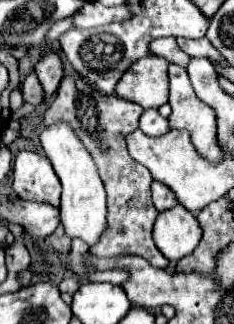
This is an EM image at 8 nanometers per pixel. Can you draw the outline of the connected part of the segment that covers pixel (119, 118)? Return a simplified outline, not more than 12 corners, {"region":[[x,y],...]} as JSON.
{"region":[[64,77],[44,125],[66,121],[106,187],[106,259],[168,259],[152,241],[152,175],[126,149],[144,109]]}

